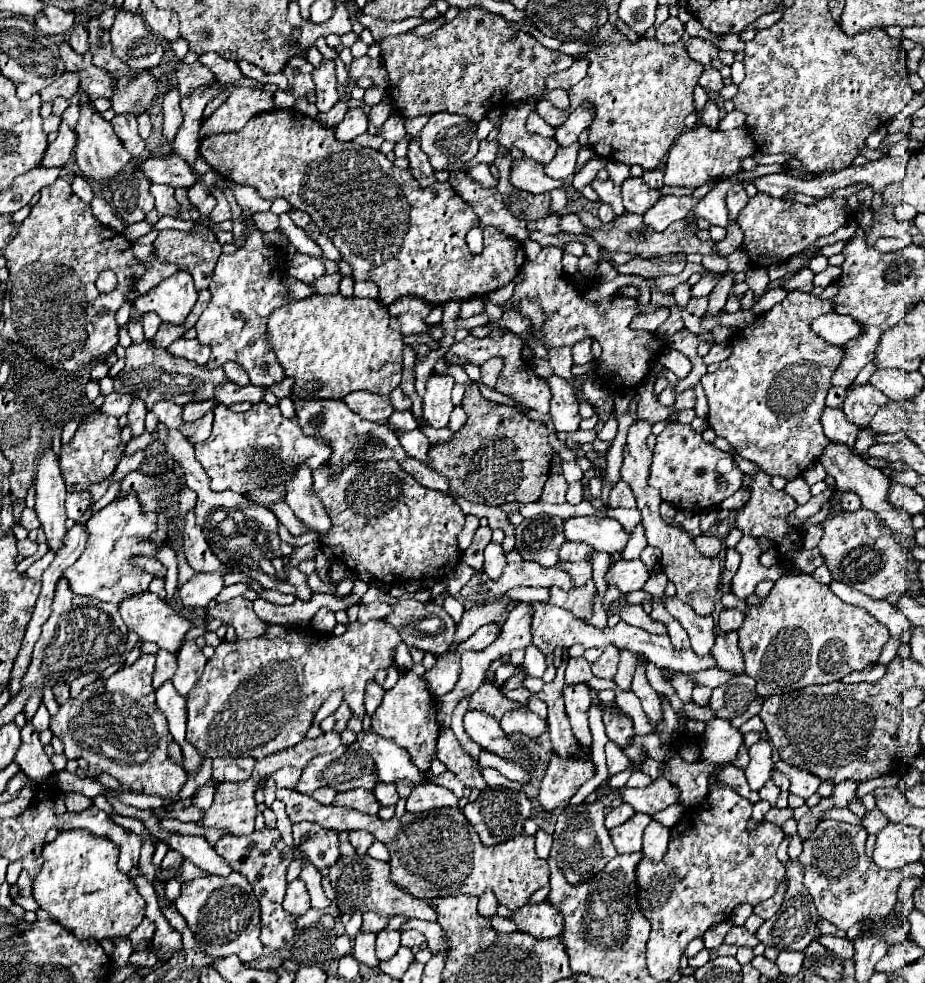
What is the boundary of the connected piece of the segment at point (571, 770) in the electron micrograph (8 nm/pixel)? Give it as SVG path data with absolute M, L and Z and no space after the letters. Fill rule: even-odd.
M551 758L539 788L539 804L545 812L553 812L569 804L573 794L595 774L589 760L557 760Z

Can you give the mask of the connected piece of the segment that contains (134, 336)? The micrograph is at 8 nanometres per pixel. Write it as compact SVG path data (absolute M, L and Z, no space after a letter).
M131 318L129 324L127 324L127 330L129 330L129 336L133 342L143 342L145 340L145 334L143 334L143 326L139 320Z

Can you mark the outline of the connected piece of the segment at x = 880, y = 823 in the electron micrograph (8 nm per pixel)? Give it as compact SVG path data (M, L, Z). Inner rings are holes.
M877 808L871 810L871 812L867 812L867 814L861 818L861 826L867 830L867 834L875 834L877 830L885 828L887 822L889 822L889 820L885 820L885 816L881 816L881 812L877 812Z

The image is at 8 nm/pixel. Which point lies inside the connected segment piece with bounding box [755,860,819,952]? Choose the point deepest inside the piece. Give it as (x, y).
(793, 928)

